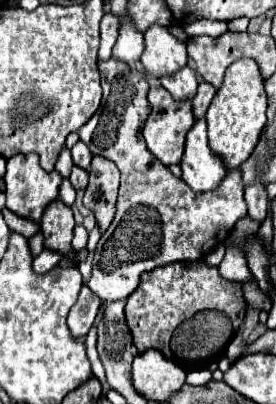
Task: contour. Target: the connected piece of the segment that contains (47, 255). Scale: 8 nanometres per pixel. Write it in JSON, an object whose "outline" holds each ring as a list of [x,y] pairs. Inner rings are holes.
{"outline":[[[43,250],[43,252],[33,260],[33,268],[37,270],[37,274],[45,274],[45,272],[53,270],[59,260],[61,260],[61,254],[51,254],[51,250]]]}

